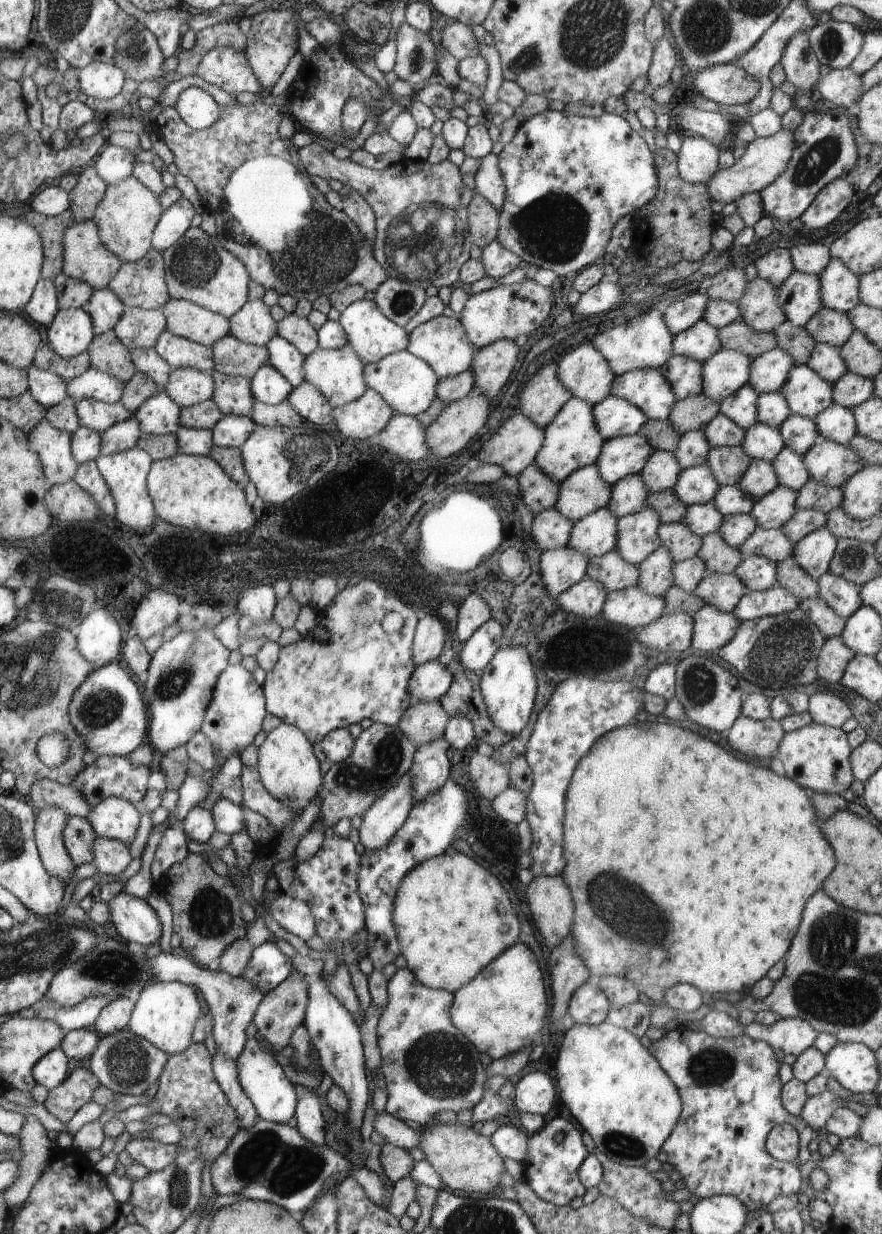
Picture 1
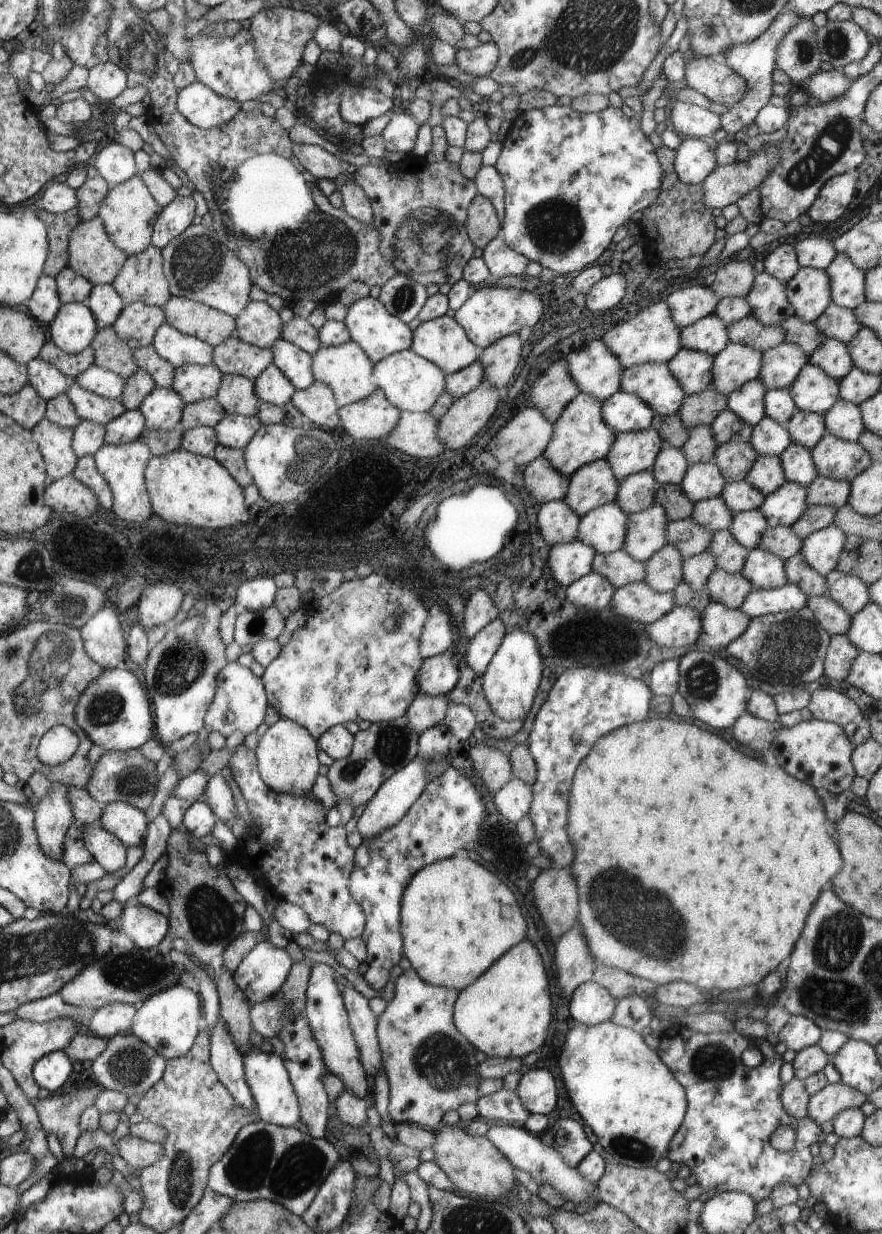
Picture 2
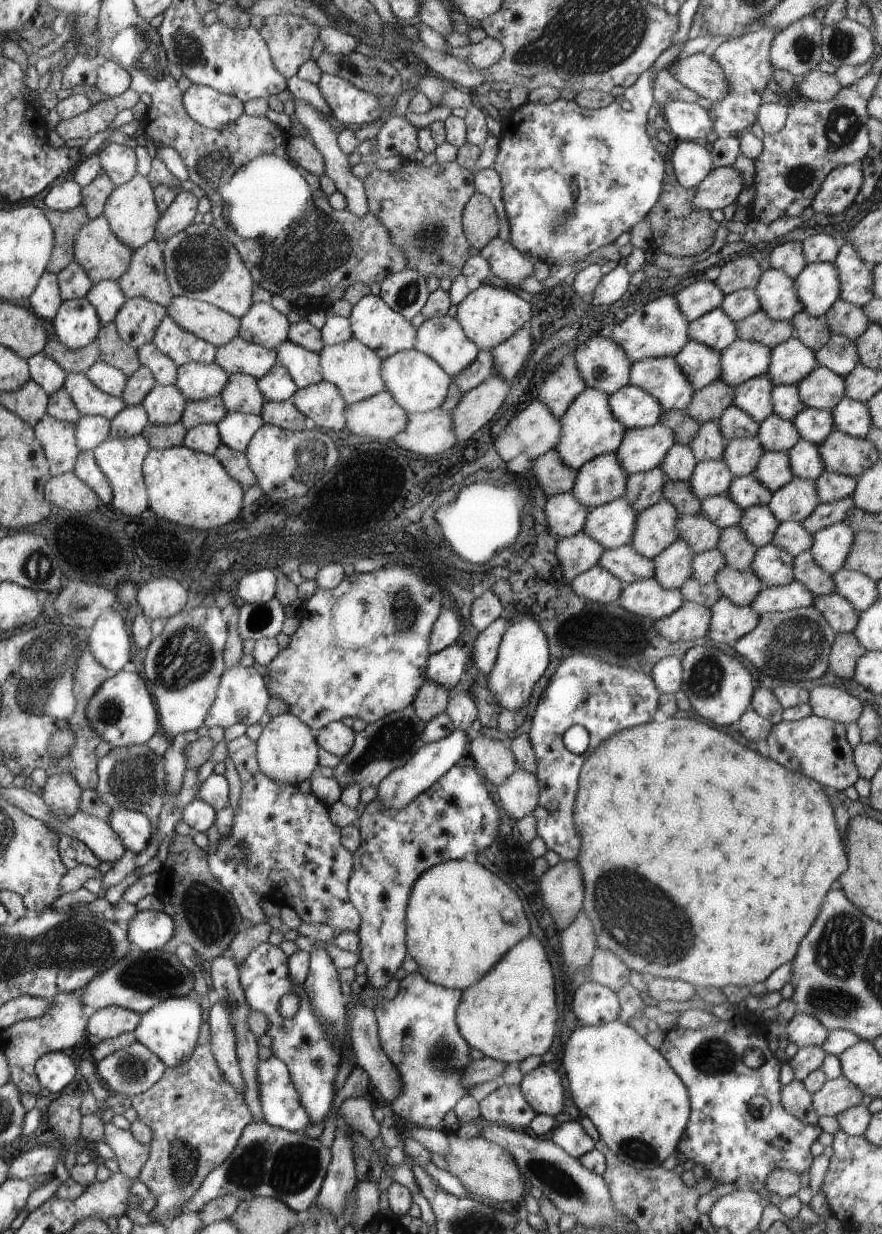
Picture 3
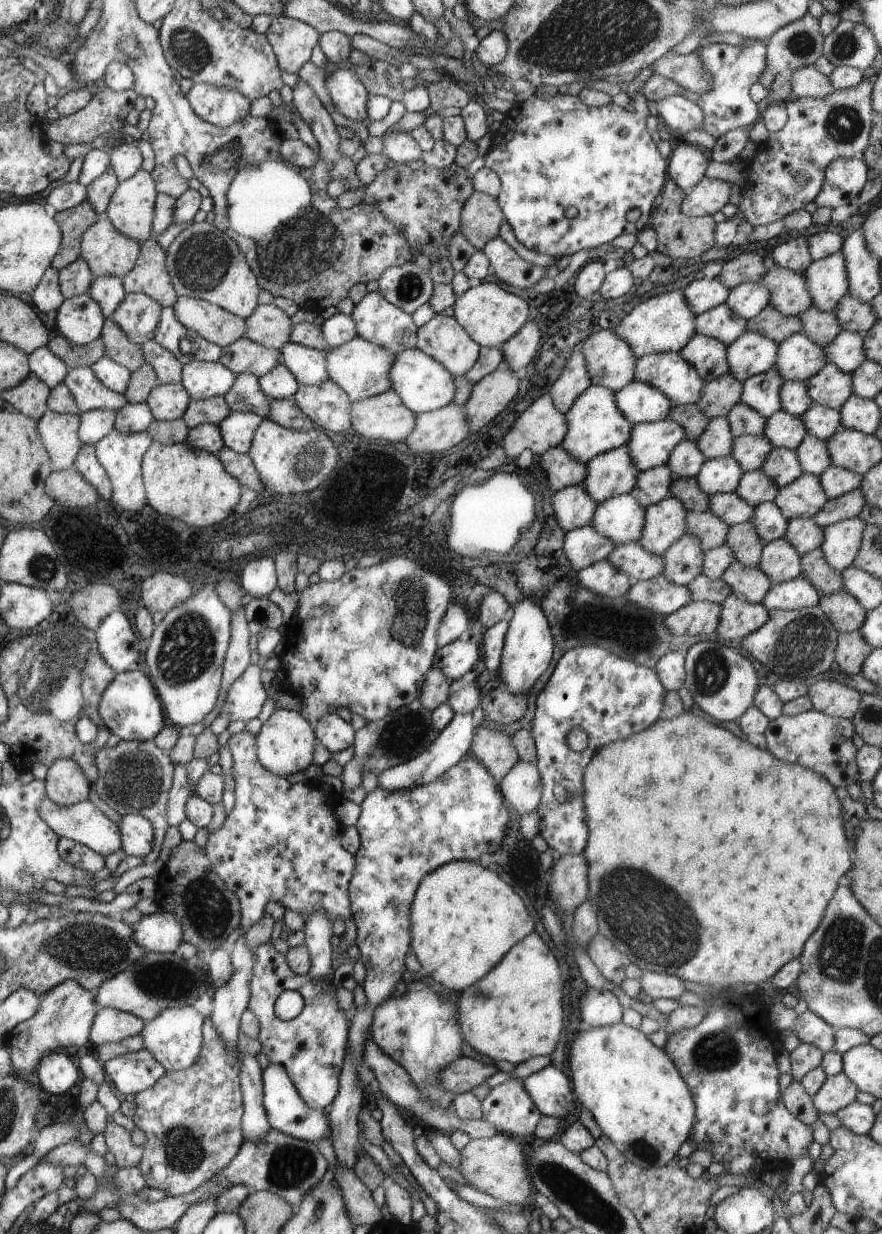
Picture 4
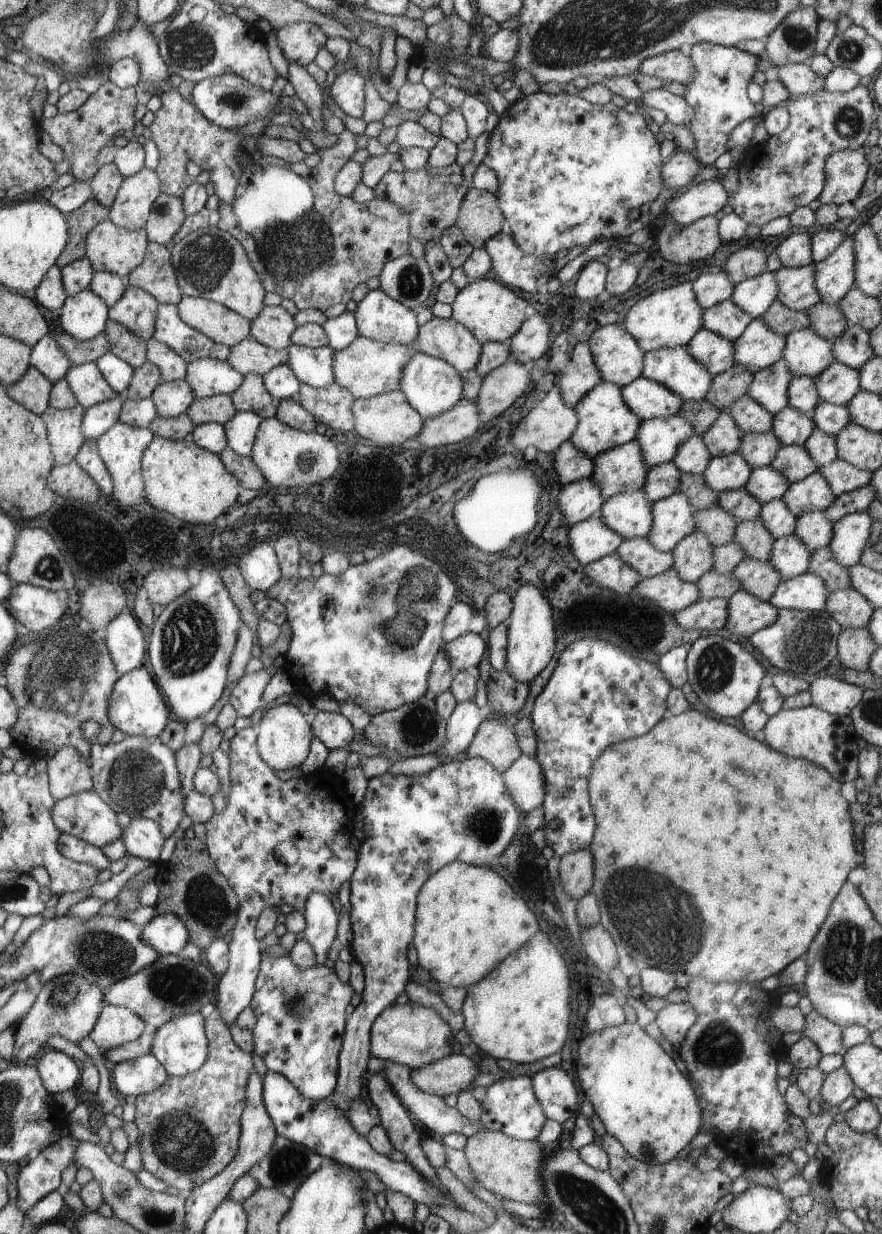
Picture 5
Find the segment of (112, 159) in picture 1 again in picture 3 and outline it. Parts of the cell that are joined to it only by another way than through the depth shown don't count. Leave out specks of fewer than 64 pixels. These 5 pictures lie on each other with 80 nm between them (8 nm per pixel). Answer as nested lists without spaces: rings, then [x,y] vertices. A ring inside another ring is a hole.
[[[105,143],[97,152],[102,171],[115,184],[128,182],[137,173],[135,149],[117,143]]]

